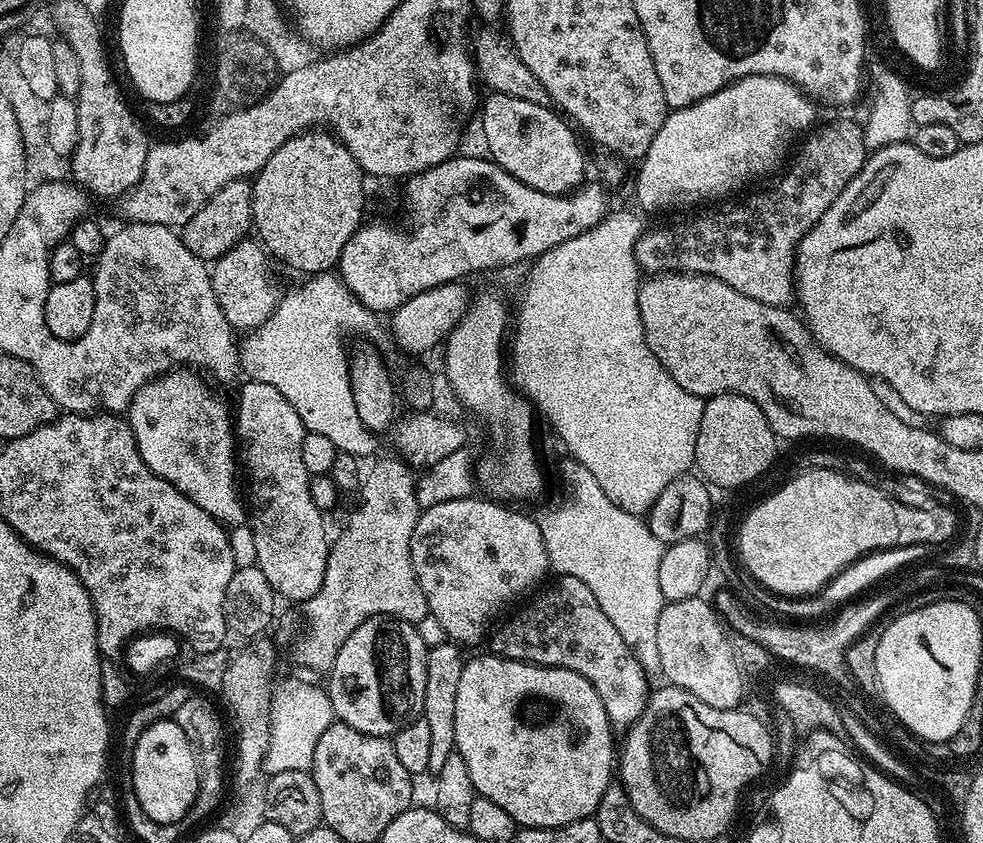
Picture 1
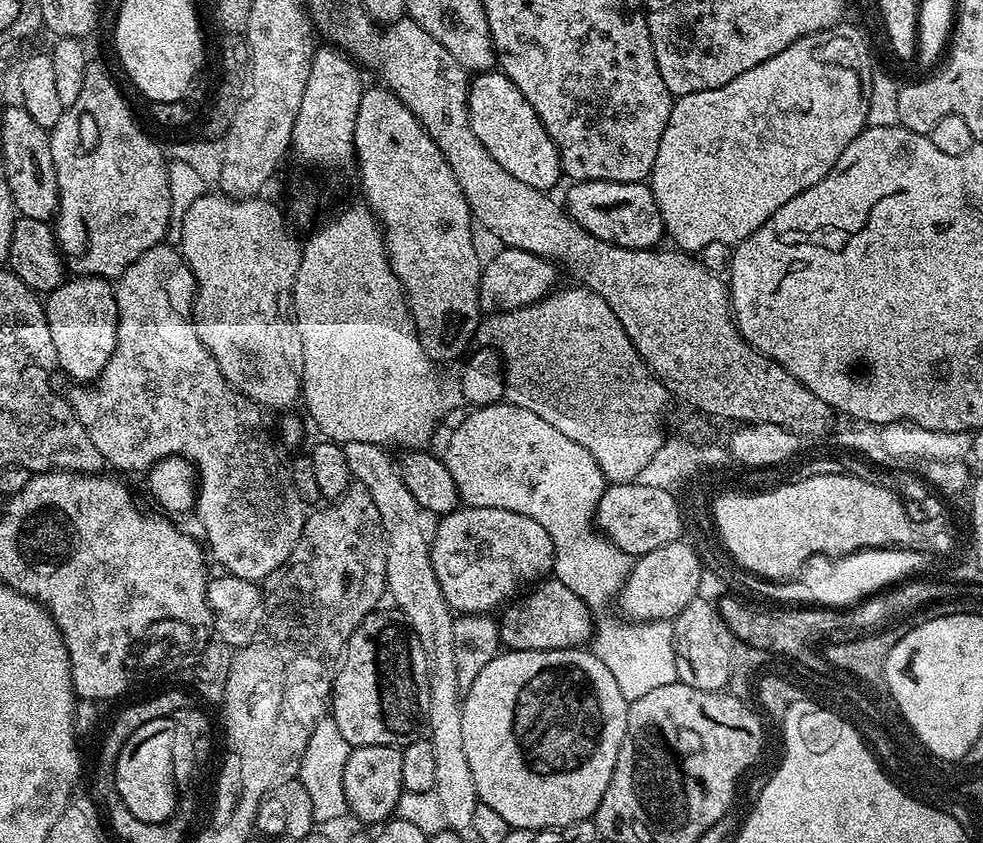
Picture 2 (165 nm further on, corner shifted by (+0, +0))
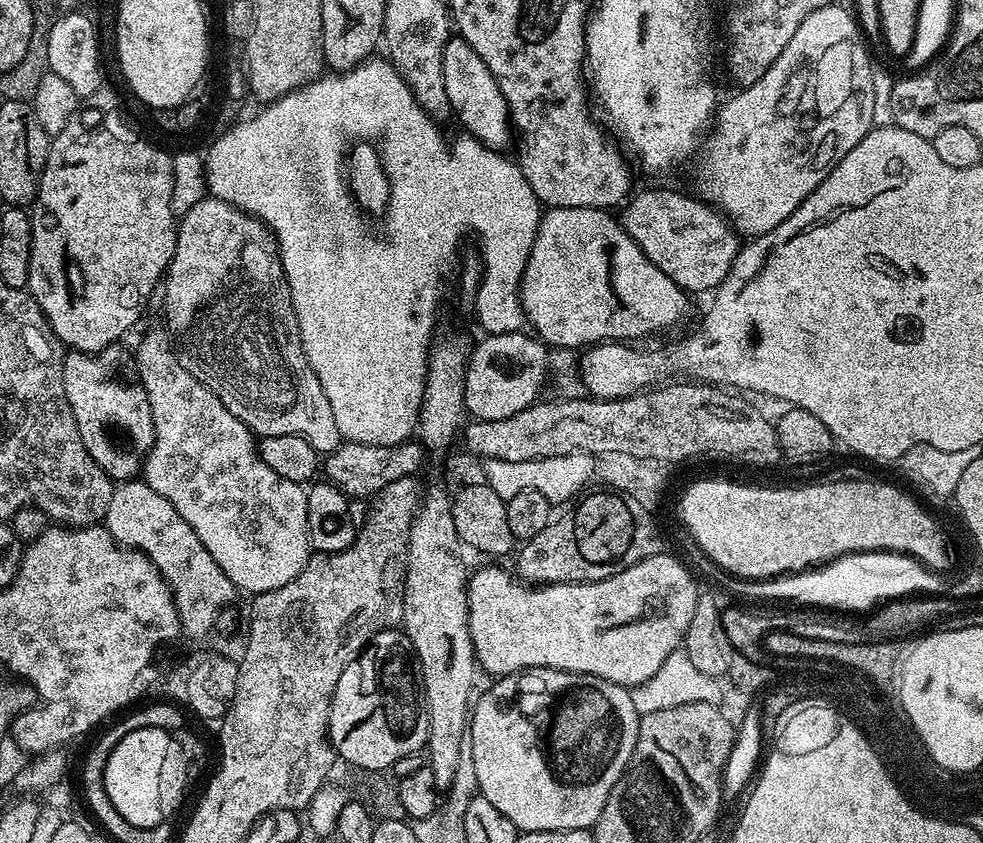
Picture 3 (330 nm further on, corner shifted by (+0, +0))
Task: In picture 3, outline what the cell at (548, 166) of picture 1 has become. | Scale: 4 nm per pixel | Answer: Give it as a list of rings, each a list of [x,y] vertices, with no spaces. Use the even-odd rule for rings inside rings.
[[[459,34],[453,35],[442,50],[442,78],[446,82],[446,98],[449,109],[460,119],[465,133],[481,140],[487,148],[507,149],[510,121],[508,103],[486,62],[474,54],[474,50]]]

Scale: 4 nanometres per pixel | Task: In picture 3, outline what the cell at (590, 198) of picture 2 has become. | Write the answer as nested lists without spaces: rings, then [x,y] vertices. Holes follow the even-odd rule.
[[[648,188],[645,192],[638,192],[623,205],[624,213],[619,213],[618,219],[626,234],[630,234],[630,238],[634,238],[636,245],[644,251],[646,258],[650,258],[650,262],[654,262],[654,266],[658,266],[662,274],[669,276],[689,294],[704,291],[707,293],[715,289],[717,284],[721,284],[731,266],[728,256],[736,256],[738,251],[737,233],[730,227],[727,219],[711,204],[695,195],[692,197],[684,192],[671,192],[668,188]]]

